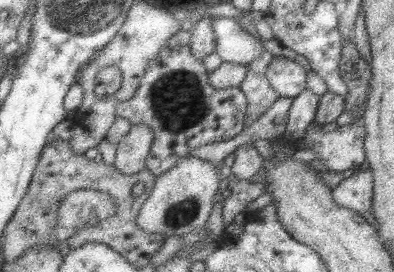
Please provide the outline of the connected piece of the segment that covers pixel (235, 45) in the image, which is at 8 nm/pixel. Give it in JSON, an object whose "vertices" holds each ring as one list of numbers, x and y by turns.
{"vertices":[[217,17,211,23,215,37,214,53,222,62,231,62,248,66,255,61,263,49,259,40,253,38,234,19]]}

